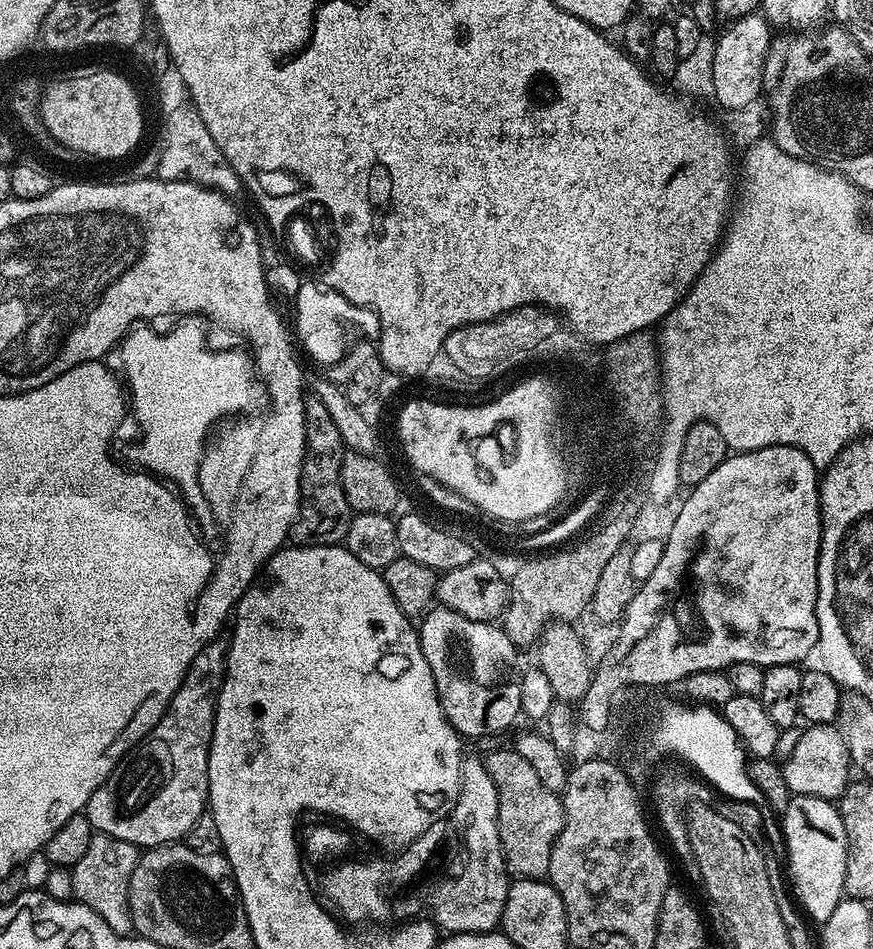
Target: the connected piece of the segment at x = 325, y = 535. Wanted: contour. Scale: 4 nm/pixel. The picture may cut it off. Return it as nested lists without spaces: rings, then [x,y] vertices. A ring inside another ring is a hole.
[[[309,395],[304,402],[304,439],[306,459],[300,475],[303,495],[300,497],[300,512],[290,536],[300,546],[339,545],[347,537],[354,515],[350,502],[346,502],[346,490],[342,490],[342,462],[346,449],[342,434],[338,434],[338,426],[334,426],[334,418],[330,418],[330,410],[322,406],[317,396]]]

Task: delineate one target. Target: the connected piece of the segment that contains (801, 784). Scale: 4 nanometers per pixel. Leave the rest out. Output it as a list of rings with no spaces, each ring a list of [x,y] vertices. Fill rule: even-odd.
[[[809,725],[800,733],[800,738],[791,757],[783,763],[783,777],[793,795],[821,797],[835,801],[847,791],[851,781],[852,763],[849,748],[837,725]]]

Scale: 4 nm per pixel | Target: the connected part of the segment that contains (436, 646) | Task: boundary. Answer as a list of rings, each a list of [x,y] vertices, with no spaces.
[[[443,606],[433,607],[424,613],[418,624],[422,654],[426,654],[426,662],[434,674],[434,686],[440,699],[446,718],[460,733],[461,737],[492,736],[495,732],[504,732],[516,716],[521,715],[519,686],[521,669],[516,669],[517,645],[504,632],[503,627],[487,620],[466,618]]]

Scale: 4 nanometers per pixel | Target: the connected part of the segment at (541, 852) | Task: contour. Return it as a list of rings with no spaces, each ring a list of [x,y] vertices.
[[[515,747],[496,748],[489,756],[483,757],[483,762],[498,794],[498,834],[504,851],[504,863],[507,864],[509,873],[526,880],[547,877],[550,850],[564,825],[563,799],[557,793],[546,790],[546,786],[542,786],[538,774],[534,774],[534,766],[530,766],[530,762],[526,762],[526,758],[522,758],[522,754],[518,754]]]

